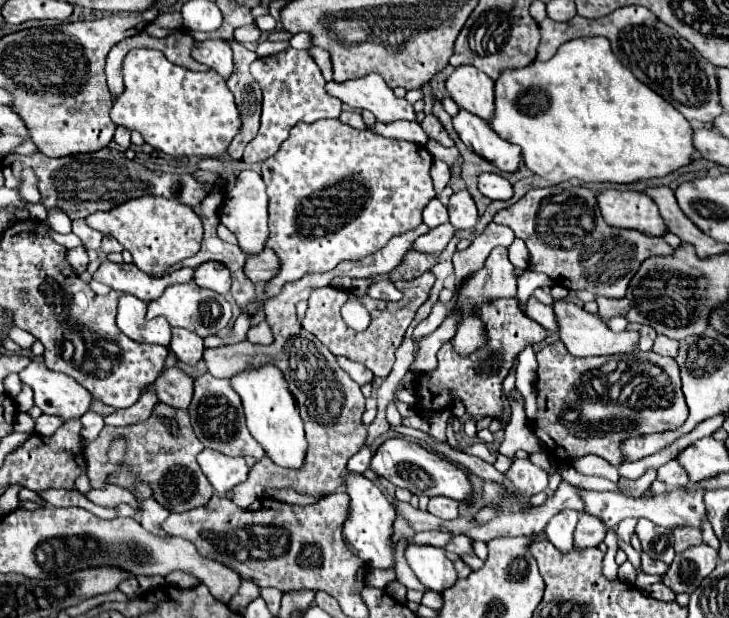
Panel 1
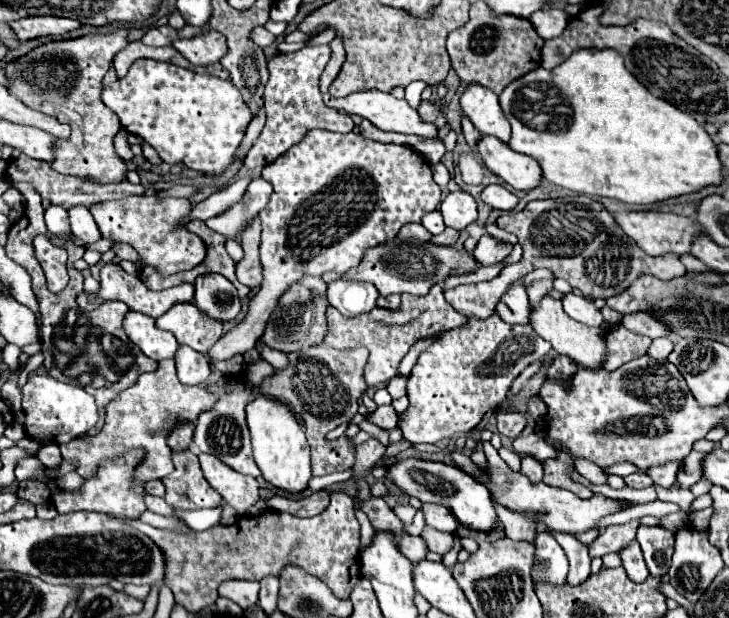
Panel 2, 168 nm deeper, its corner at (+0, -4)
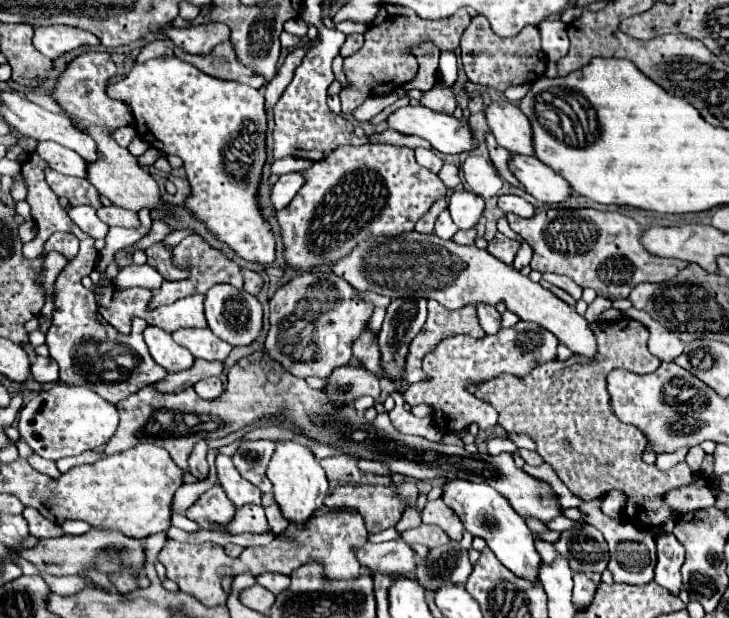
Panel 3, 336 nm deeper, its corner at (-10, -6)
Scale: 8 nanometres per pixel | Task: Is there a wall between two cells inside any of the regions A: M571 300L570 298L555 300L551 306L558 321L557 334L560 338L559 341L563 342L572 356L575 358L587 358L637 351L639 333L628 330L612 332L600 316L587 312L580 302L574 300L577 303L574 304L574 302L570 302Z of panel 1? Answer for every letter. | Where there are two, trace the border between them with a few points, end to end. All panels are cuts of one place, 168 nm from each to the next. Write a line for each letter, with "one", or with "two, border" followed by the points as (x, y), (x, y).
A: one

